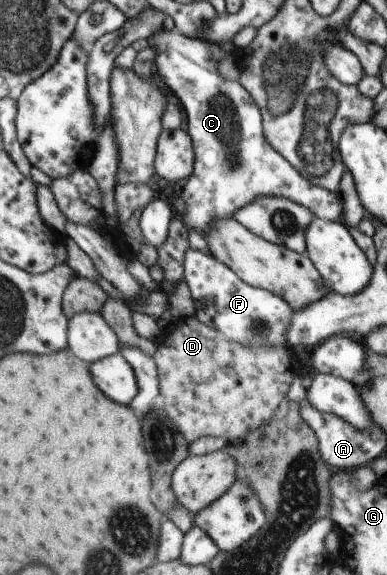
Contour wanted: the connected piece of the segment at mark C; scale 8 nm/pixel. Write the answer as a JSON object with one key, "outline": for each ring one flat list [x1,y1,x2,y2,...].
{"outline":[[161,27,159,31,155,31,153,35,149,35,148,38,149,47,153,48,156,53,155,64,157,66,159,76,161,80,173,91,175,96,181,101,181,105,183,105,183,109,185,109,185,115,187,115,187,132,189,137,192,139,193,151,194,151,194,168,187,179,187,183,185,183,185,187,183,187,183,191,181,191,181,199,183,199,186,208,183,213,178,213,177,216,180,220,185,224,187,231,189,229,195,229,199,235,204,236,205,231,209,231,209,227,211,227,211,223,215,221,215,219,234,219,233,215,235,213,239,213,239,209,243,209,245,205,249,205,249,203,253,203,255,199,259,199,259,197,282,197,289,198,293,203,298,203,303,207,306,207,313,213,317,218,326,219,329,221,336,221,342,215,342,200,339,197,339,194,331,193,331,191,327,191,327,189,323,189,322,187,317,187,317,185,313,185,309,183,309,180,306,177,303,177,299,171,291,165,278,151,275,151,263,135,262,131,262,115,258,105,255,103,255,100,241,87,241,84,238,81,231,81,231,79,225,79,225,77,221,77,219,75,219,71,217,71,217,65,219,65,220,57,224,56,225,53,220,46,212,46,210,42,205,42,204,40,196,40,195,38,187,37,183,35,181,32,178,32,175,28,171,30,165,29,165,27]]}

